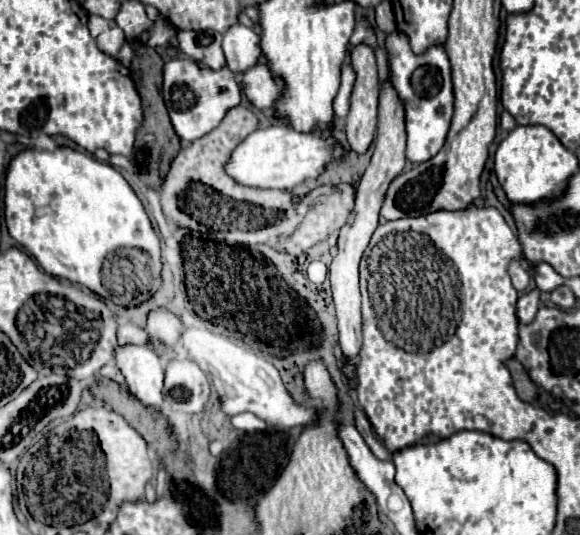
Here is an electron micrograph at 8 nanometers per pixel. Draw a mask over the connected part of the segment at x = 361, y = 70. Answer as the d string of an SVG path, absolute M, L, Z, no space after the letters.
M356 46L350 54L352 58L352 68L356 70L356 84L354 84L354 92L350 98L350 112L346 118L346 134L348 134L348 142L350 148L358 154L364 154L370 144L374 142L374 134L376 134L376 110L378 110L380 82L378 78L378 70L376 70L376 58L370 46Z

